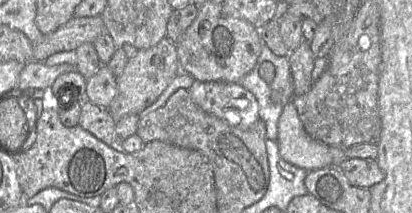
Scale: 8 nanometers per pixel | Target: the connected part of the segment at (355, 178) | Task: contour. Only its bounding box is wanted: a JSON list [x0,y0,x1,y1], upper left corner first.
[339,158,385,189]

